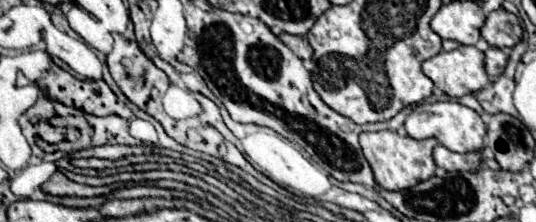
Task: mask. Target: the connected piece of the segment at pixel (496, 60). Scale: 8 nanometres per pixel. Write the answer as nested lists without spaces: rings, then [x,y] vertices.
[[[488,48],[486,50],[486,72],[490,76],[500,76],[504,72],[504,66],[506,66],[506,54],[500,50],[500,48]]]

